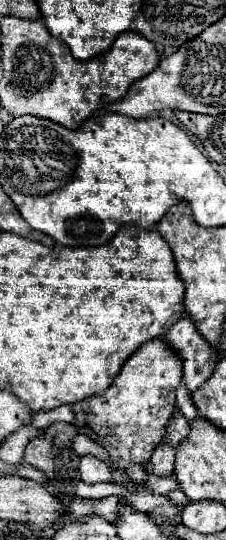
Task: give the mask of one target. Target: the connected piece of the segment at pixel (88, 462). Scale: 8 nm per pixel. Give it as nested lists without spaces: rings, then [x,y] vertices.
[[[91,454],[81,456],[79,472],[81,472],[81,480],[87,482],[87,484],[111,482],[111,472],[109,472],[109,468],[107,468],[101,460],[97,460],[95,456],[91,456]]]

